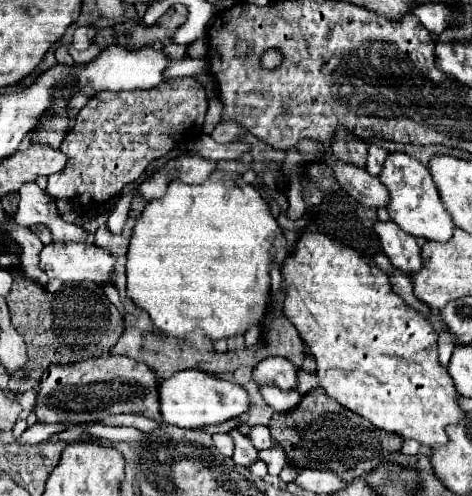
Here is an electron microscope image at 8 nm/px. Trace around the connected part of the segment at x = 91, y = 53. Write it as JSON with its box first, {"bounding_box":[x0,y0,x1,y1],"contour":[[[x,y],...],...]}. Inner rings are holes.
{"bounding_box":[68,44,103,63],"contour":[[[91,44],[89,48],[83,51],[78,51],[74,48],[73,45],[70,45],[68,48],[68,51],[70,55],[72,56],[74,62],[76,63],[88,63],[88,61],[92,61],[92,59],[95,59],[100,55],[103,48],[98,48],[97,45]]]}

